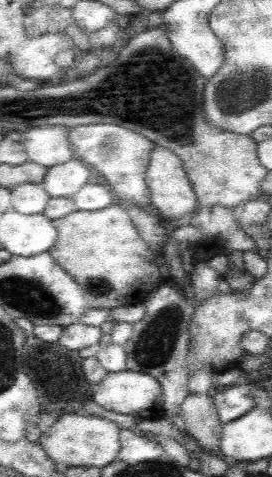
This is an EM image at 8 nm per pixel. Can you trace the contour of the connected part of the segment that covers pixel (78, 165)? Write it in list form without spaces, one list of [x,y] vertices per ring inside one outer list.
[[[73,156],[59,165],[48,167],[43,179],[45,191],[54,197],[72,198],[93,175],[89,166]]]

